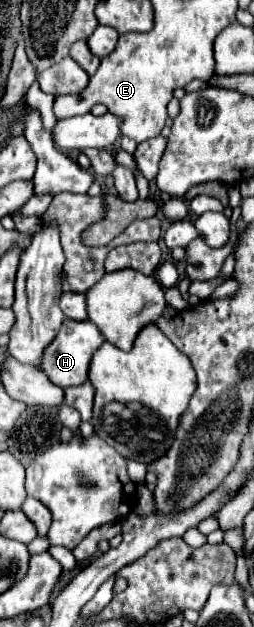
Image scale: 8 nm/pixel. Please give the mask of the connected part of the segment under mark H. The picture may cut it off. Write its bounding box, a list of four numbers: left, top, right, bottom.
[39,319,105,389]

